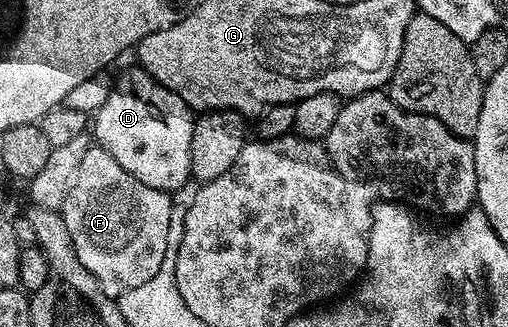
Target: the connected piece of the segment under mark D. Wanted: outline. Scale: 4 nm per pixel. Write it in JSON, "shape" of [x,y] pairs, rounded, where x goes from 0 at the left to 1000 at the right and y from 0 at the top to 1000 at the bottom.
{"shape":[[[260,199],[224,245],[207,321],[183,352],[183,425],[205,450],[270,554],[301,578],[344,590],[376,547],[376,471],[372,443],[380,431],[380,382],[386,355],[348,284],[325,272],[272,199]]]}

